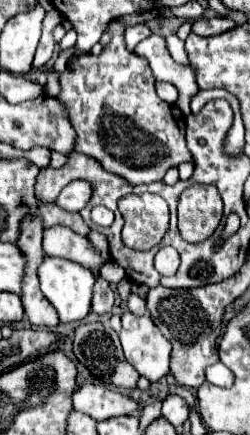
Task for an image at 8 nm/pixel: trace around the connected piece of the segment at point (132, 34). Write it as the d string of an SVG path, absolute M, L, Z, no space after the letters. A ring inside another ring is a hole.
M132 25L128 27L128 31L124 31L124 39L126 39L126 49L134 49L144 37L148 37L150 31L146 25Z

